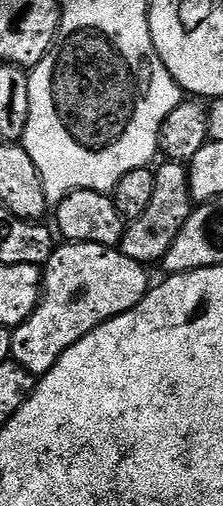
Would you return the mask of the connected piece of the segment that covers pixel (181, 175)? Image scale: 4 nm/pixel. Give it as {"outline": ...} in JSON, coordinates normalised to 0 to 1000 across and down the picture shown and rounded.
{"outline":[[[744,316],[731,322],[726,330],[691,336],[700,374],[664,413],[628,419],[628,427],[570,445],[538,480],[556,506],[641,522],[722,520],[744,500],[789,482],[789,470],[843,443],[852,421],[879,405],[870,385],[852,379],[852,340],[839,322],[776,316]]]}

